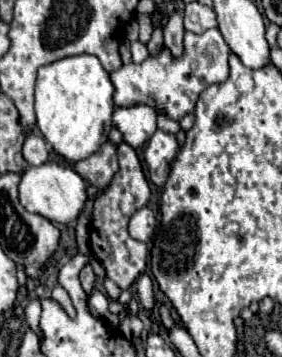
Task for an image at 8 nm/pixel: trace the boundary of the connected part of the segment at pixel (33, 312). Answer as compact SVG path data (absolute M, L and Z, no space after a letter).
M31 302L27 308L25 308L25 322L31 326L31 330L41 337L42 333L39 330L39 316L41 316L41 302Z

